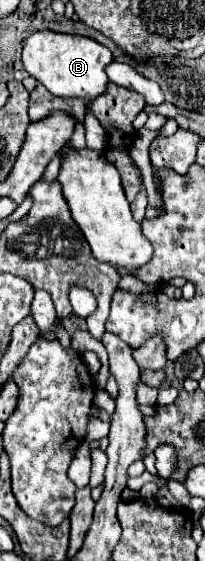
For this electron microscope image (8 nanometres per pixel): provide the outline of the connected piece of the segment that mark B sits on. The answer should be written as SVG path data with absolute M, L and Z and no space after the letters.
M37 31L33 33L23 47L23 65L31 77L47 87L49 93L57 97L83 97L93 101L107 89L105 65L113 61L113 55L107 47L97 43L95 39L83 35L67 35L53 31Z

